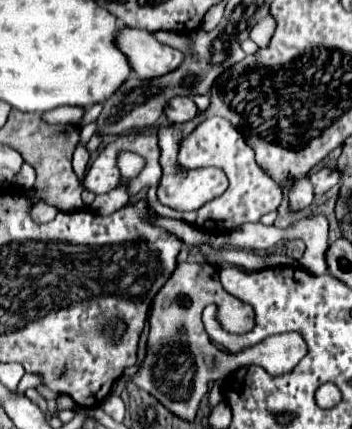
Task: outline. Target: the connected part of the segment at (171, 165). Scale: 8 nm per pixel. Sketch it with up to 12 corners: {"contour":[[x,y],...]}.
{"contour":[[188,125],[160,127],[158,193],[178,211],[200,209],[228,187],[216,167],[185,170]]}

